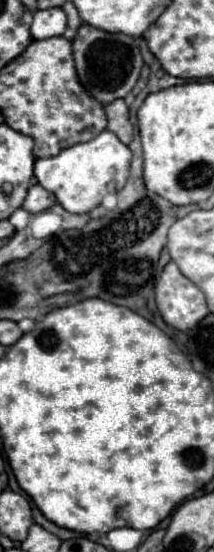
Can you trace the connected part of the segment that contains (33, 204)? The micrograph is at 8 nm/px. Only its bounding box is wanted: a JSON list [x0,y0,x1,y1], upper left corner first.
[22,184,56,214]

